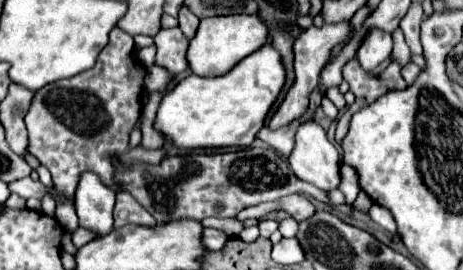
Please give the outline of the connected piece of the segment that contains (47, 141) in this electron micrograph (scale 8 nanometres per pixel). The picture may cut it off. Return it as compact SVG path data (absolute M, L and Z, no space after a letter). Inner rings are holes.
M113 28L109 44L101 50L97 64L91 70L73 78L51 82L35 92L33 104L25 116L29 130L27 150L49 168L53 186L69 198L75 194L79 176L85 170L97 172L107 186L119 192L121 188L113 182L113 156L121 158L123 164L159 164L165 158L163 148L143 148L143 154L135 154L135 150L129 148L129 134L143 110L141 92L143 78L147 74L147 68L133 58L133 48L133 38L121 28Z

